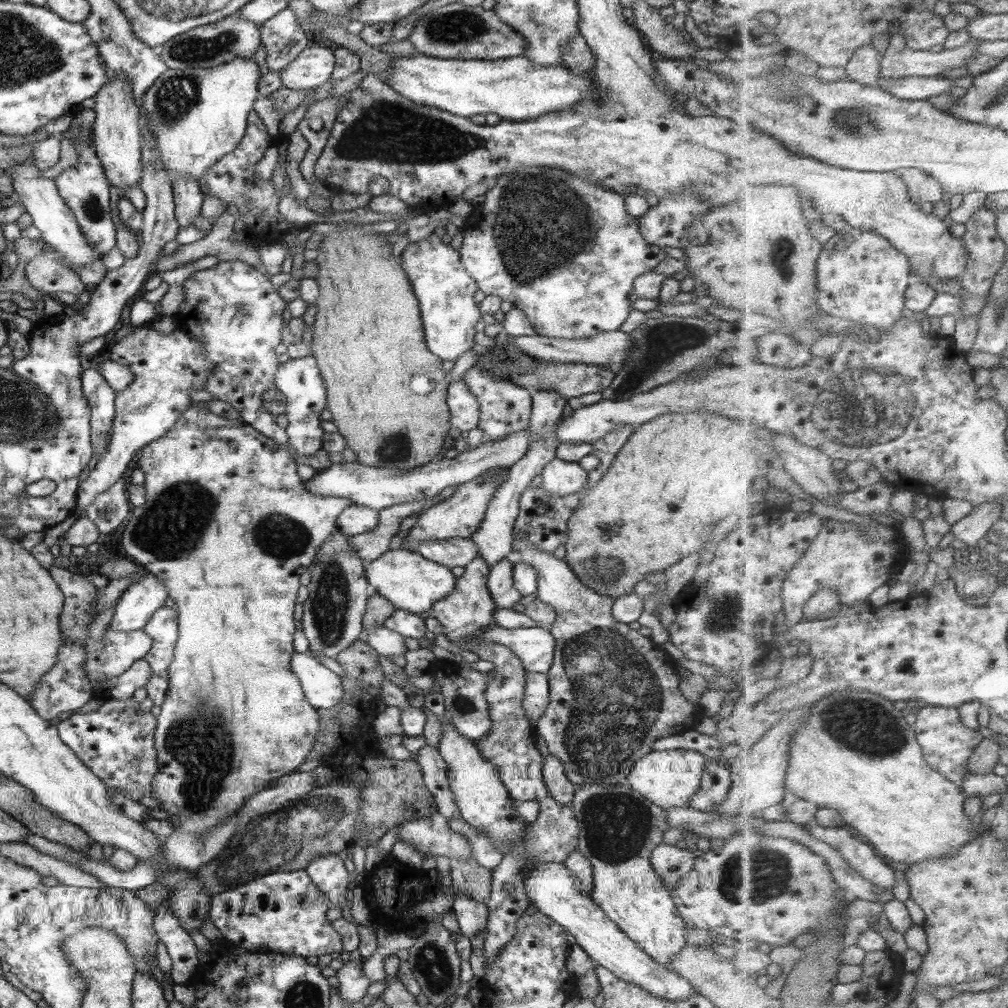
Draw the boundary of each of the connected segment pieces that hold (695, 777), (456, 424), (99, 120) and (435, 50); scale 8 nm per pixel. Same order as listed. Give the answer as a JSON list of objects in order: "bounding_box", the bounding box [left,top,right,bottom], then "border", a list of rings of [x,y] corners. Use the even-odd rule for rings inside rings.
[{"bounding_box":[627,750,708,809],"border":[[[661,750],[650,751],[632,765],[627,776],[628,786],[640,793],[646,800],[656,806],[671,809],[672,807],[686,807],[690,799],[700,789],[700,781],[704,772],[704,765],[708,758],[696,750]]]},{"bounding_box":[447,378,479,434],"border":[[[462,378],[448,384],[447,403],[452,427],[467,434],[479,426],[479,402]]]},{"bounding_box":[93,75,143,190],"border":[[[116,75],[112,82],[106,84],[94,98],[95,122],[93,125],[93,148],[105,168],[108,182],[120,190],[139,184],[143,163],[141,162],[141,144],[143,143],[141,113],[133,98],[132,86],[127,79]]]},{"bounding_box":[408,1,526,60],"border":[[[460,1],[430,10],[428,14],[422,14],[422,18],[416,18],[414,30],[410,30],[408,38],[417,52],[432,58],[494,60],[514,58],[526,52],[526,39],[502,22],[493,9],[485,10],[481,6],[469,7]]]}]

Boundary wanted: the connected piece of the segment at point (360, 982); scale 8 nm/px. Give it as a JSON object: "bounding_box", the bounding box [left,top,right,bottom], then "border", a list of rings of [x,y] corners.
{"bounding_box":[335,959,371,1004],"border":[[[362,959],[357,962],[348,960],[341,969],[336,971],[335,977],[339,982],[338,993],[342,1000],[354,1004],[366,996],[366,989],[371,982],[362,971],[362,965]]]}

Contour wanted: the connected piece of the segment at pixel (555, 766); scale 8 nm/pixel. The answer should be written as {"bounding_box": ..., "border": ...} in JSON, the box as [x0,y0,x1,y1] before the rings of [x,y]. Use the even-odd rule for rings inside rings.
{"bounding_box":[543,753,575,807],"border":[[[548,753],[543,760],[543,779],[550,796],[565,807],[572,806],[575,784],[566,777],[562,761],[554,757],[552,753]]]}

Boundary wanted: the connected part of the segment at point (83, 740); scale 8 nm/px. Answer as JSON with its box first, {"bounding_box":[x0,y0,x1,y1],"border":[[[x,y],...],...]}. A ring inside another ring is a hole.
{"bounding_box":[56,698,158,801],"border":[[[134,698],[127,700],[103,699],[103,704],[91,712],[70,715],[65,720],[56,721],[58,736],[66,746],[74,750],[74,754],[90,767],[98,778],[101,778],[106,786],[120,789],[126,798],[139,801],[144,797],[152,797],[152,780],[158,772],[158,751],[154,747],[154,734],[157,718],[154,714],[140,710],[141,704]]]}

